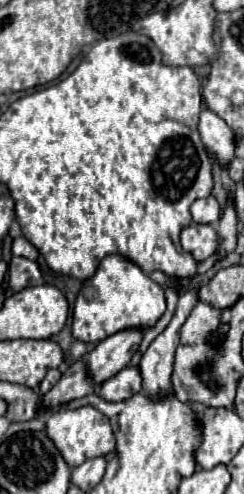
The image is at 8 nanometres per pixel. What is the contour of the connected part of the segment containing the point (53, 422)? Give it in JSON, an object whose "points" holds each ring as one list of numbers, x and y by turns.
{"points":[[86,405,80,409,58,409,52,411,46,417,46,433,48,437,54,441,56,449,62,453,64,461,70,467,78,467,82,465,86,459,94,459,94,457,102,457,102,455,110,455,116,447,114,441,114,433,110,427,110,421,106,415,102,415,98,409]]}

